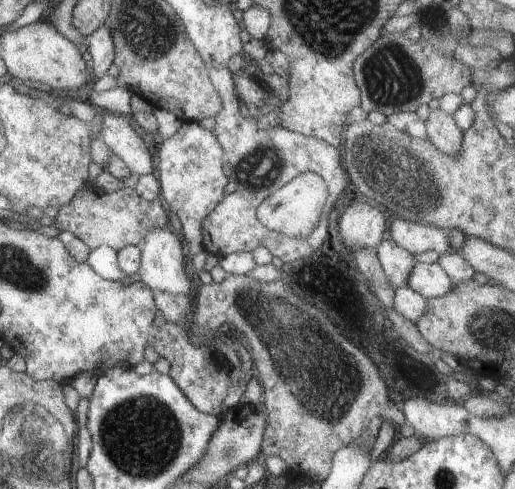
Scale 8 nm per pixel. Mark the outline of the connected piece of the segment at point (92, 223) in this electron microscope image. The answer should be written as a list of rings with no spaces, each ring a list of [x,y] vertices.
[[[92,185],[80,190],[69,203],[59,206],[58,215],[46,222],[58,230],[75,234],[90,249],[106,245],[115,251],[128,245],[140,247],[152,228],[171,228],[167,211],[158,199],[147,201],[132,187],[105,193]]]

